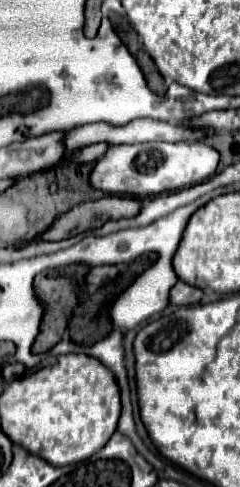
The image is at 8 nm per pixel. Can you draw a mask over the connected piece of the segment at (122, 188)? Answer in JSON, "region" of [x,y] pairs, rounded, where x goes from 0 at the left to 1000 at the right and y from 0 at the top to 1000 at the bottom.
{"region":[[[846,292],[804,296],[496,296],[463,300],[446,316],[396,337],[379,353],[379,378],[454,398],[554,398],[554,402],[654,402],[696,390],[754,390],[813,382],[879,366],[913,341],[921,316]]]}

